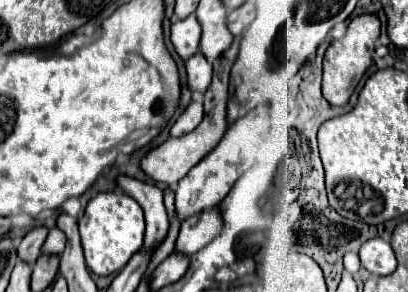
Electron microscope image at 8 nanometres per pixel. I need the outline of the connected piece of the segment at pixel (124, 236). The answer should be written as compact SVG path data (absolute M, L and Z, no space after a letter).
M100 192L88 206L84 216L78 220L86 266L98 274L108 276L118 272L140 248L144 240L144 212L140 204L124 192Z

